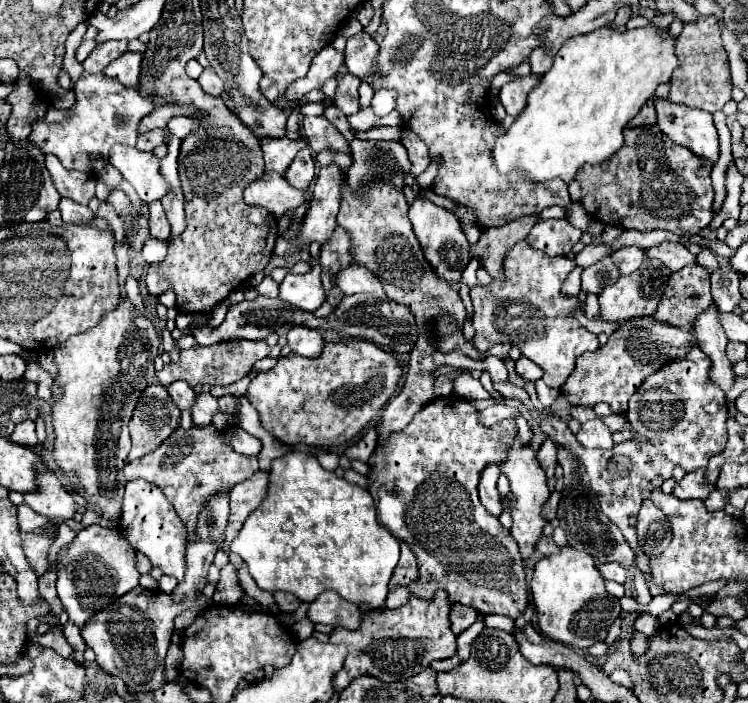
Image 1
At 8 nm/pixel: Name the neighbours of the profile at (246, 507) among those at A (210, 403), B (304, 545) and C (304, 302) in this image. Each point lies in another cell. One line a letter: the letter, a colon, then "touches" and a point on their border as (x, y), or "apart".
A: apart
B: touches (246, 519)
C: apart

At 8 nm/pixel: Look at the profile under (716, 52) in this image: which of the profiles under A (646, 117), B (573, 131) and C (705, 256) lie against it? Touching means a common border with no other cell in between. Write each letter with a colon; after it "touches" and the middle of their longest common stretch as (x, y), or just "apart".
A: apart
B: touches (677, 59)
C: apart

